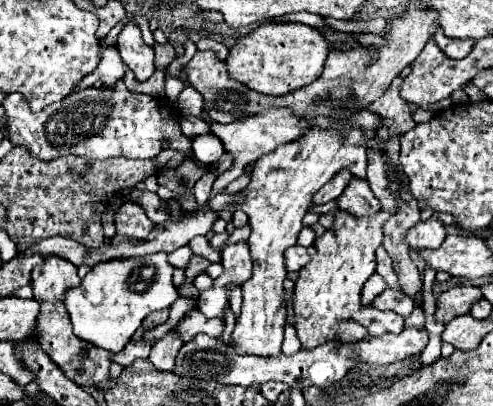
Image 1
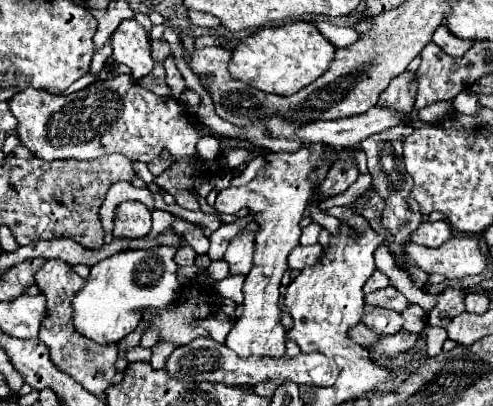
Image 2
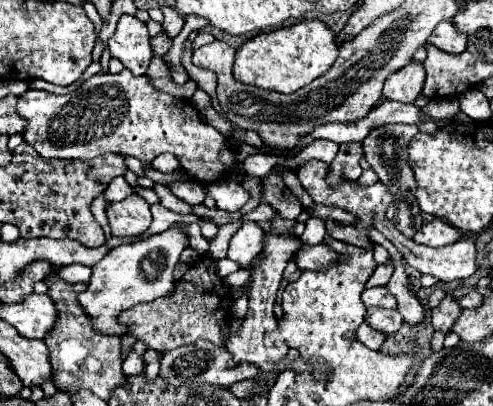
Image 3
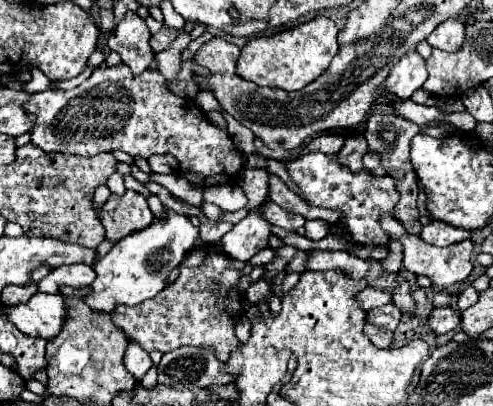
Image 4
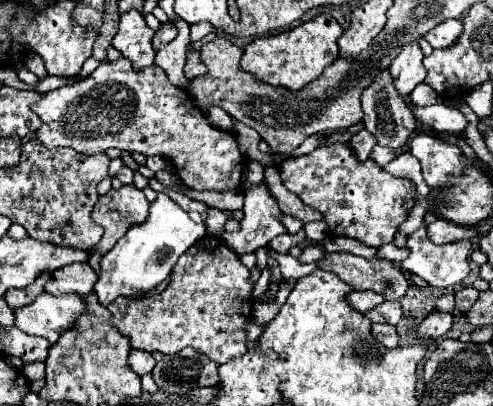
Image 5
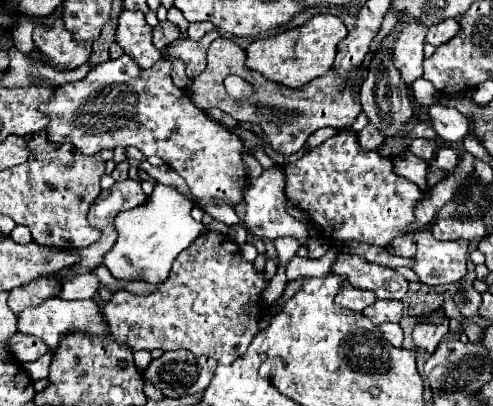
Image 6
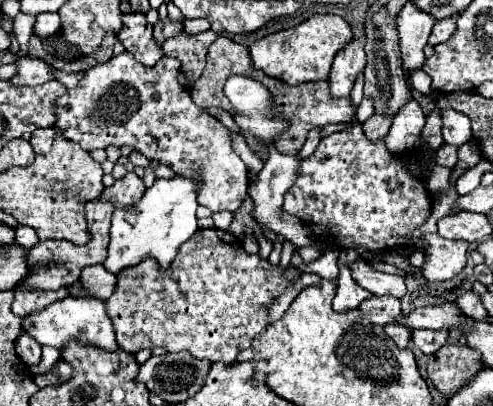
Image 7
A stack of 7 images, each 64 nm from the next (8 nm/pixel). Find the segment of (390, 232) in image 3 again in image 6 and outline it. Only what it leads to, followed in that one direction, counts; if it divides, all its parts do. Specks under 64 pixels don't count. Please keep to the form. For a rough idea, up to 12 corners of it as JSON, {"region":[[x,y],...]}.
{"region":[[414,234],[412,270],[430,286],[466,274],[468,240]]}

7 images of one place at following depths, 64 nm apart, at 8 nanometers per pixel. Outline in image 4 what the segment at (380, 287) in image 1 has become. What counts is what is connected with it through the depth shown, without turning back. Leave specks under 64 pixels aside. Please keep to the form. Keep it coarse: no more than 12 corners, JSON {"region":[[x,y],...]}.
{"region":[[390,242],[390,252],[382,268],[392,274],[402,268],[402,250],[398,242]]}

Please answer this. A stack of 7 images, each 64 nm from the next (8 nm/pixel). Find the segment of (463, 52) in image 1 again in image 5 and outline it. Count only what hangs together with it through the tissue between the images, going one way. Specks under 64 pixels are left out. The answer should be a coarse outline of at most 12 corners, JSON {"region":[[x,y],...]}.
{"region":[[444,20],[424,38],[450,48],[462,34],[460,20]]}

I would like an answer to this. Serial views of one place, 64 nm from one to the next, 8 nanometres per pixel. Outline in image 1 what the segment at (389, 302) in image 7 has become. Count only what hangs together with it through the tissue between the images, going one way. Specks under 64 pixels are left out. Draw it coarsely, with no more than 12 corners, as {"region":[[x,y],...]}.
{"region":[[374,306],[360,308],[352,320],[370,336],[400,334],[404,318]]}

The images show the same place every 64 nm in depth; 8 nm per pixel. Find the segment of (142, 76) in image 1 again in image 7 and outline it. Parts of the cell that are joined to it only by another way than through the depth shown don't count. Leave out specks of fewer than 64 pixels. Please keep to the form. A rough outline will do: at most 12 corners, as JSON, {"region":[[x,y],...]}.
{"region":[[140,12],[122,16],[116,34],[140,64],[154,66],[162,48]]}

